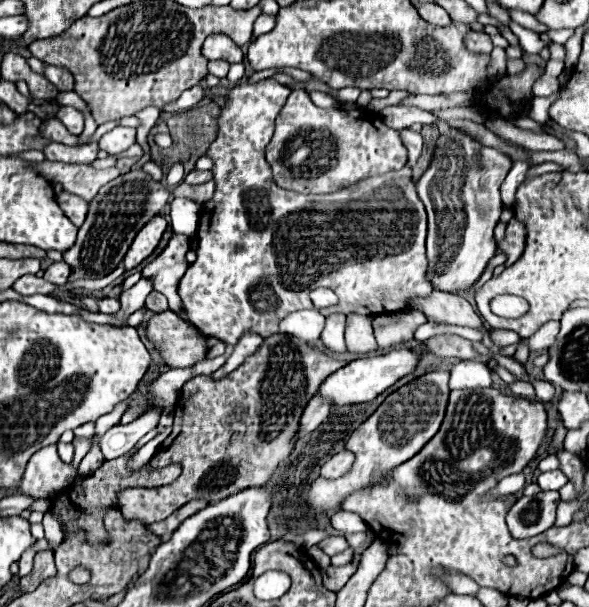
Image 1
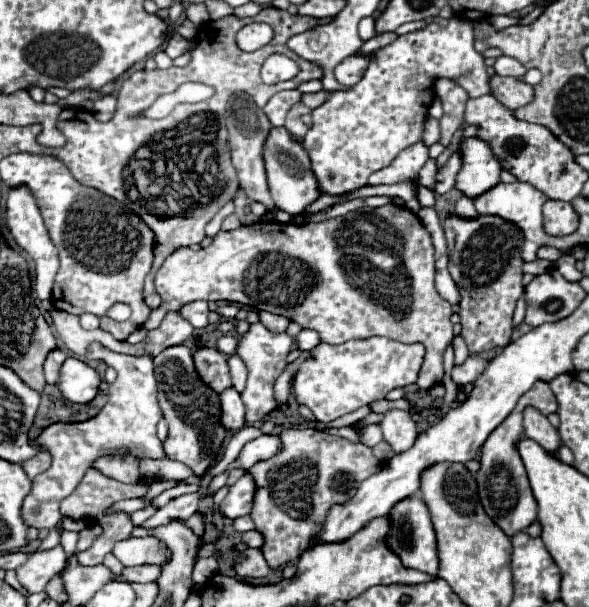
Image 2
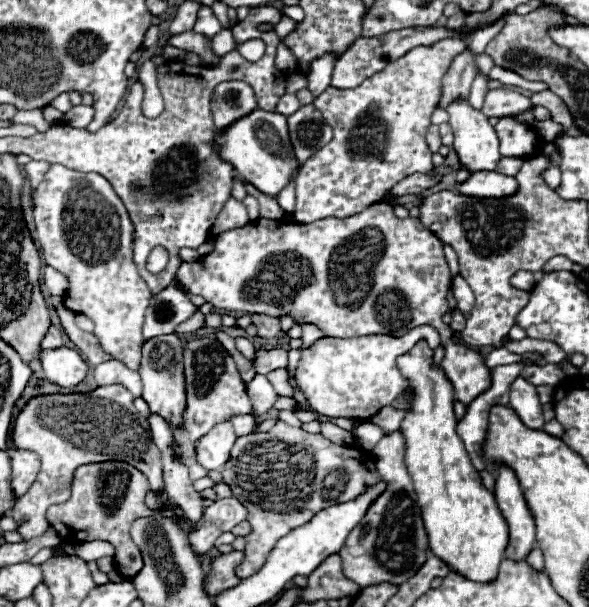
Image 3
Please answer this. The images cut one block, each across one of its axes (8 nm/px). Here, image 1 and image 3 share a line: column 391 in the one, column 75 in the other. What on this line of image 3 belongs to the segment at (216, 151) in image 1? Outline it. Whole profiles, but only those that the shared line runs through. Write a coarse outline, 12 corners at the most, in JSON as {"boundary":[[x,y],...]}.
{"boundary":[[50,164],[34,224],[104,352],[138,370],[152,294],[108,180]]}

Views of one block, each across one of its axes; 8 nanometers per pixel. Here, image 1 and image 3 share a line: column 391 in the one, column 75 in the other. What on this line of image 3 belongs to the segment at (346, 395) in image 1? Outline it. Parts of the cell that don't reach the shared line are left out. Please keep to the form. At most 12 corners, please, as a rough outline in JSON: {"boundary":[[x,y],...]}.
{"boundary":[[66,346],[40,352],[44,376],[62,388],[88,374],[82,356]]}

